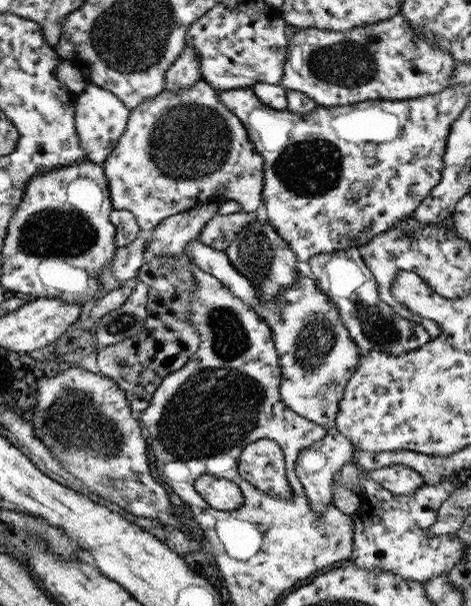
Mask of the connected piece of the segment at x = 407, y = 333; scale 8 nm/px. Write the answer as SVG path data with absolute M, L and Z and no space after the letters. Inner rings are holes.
M357 247L319 254L309 264L312 274L316 276L316 283L320 284L318 287L330 297L330 301L334 301L340 319L344 321L346 329L350 330L350 337L360 347L360 358L374 350L402 355L433 341L425 327L402 318L381 299L377 279Z

